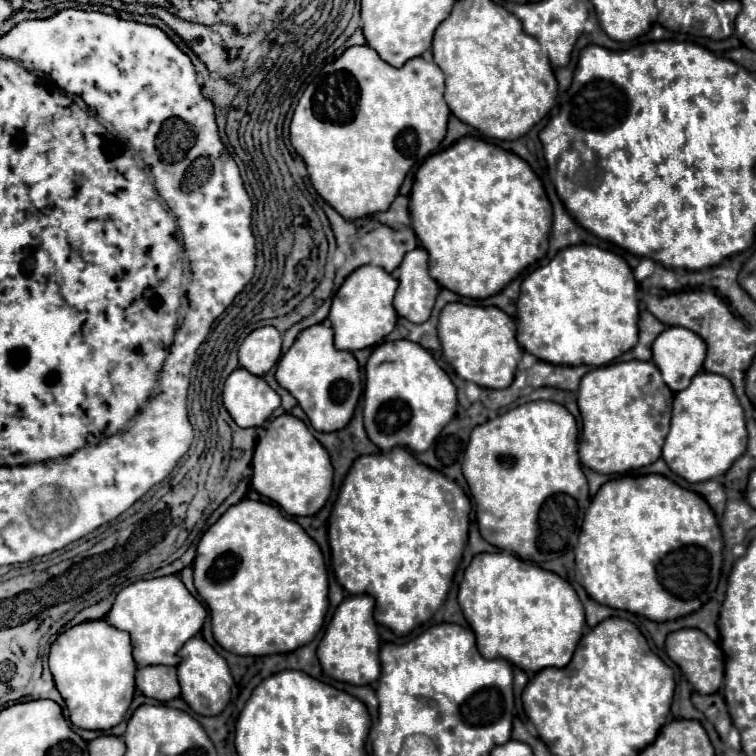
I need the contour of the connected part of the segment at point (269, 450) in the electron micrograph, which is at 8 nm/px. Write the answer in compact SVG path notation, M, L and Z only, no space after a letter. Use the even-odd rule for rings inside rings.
M291 414L275 418L259 438L253 456L253 488L277 502L289 516L313 516L327 502L333 488L333 466L327 450L315 440L309 428Z

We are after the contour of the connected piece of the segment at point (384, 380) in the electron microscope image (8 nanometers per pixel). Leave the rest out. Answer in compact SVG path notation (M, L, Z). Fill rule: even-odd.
M409 340L383 342L371 352L365 364L363 418L365 432L379 450L387 452L395 446L407 446L413 452L425 452L455 416L455 408L455 384L419 344Z

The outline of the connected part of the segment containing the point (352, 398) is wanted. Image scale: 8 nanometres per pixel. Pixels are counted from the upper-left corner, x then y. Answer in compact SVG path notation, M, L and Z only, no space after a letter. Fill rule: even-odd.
M329 322L315 324L297 336L295 344L281 356L275 378L281 388L295 396L317 432L337 432L345 428L361 394L359 364L351 352L341 352L333 346Z

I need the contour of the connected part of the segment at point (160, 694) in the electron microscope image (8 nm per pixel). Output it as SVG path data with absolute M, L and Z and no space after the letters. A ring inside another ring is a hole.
M141 666L137 668L137 688L153 700L167 702L179 696L177 670L169 666Z

